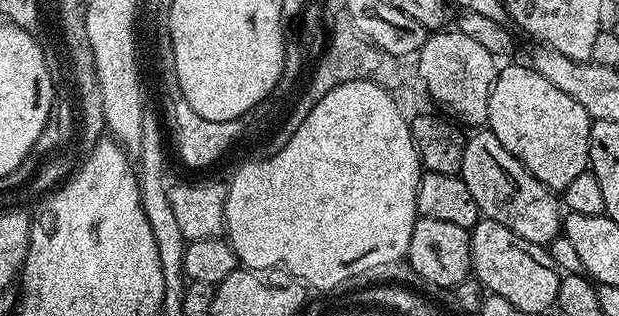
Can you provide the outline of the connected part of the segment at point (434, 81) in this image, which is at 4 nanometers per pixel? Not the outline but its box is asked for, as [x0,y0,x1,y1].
[417,29,498,127]

